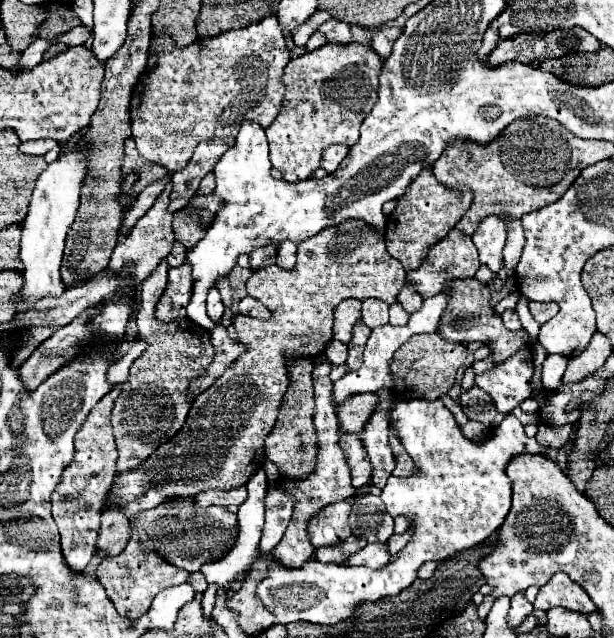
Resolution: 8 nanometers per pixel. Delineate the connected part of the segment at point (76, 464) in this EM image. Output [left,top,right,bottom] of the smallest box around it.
[52,388,120,572]

